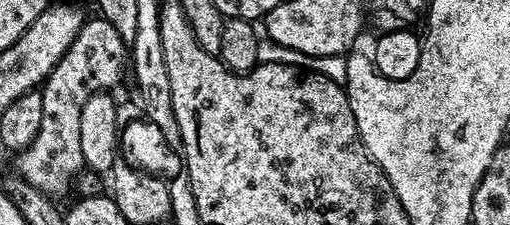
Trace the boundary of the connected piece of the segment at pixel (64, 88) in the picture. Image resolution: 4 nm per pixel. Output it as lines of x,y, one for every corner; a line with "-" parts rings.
100,17
85,20
79,37
71,43
71,49
51,69
40,88
43,97
43,122
35,141
27,149
16,152
16,174
21,175
36,189
50,197
70,194
74,179
85,167
83,148
79,145
79,116
83,105
92,95
112,92
113,86
127,75
127,40
111,25
111,21

